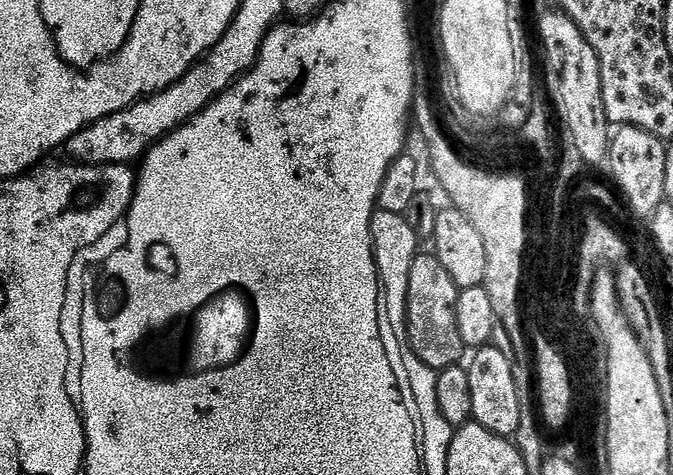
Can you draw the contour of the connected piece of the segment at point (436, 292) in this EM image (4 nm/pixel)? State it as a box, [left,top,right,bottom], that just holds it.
[407,254,465,370]

